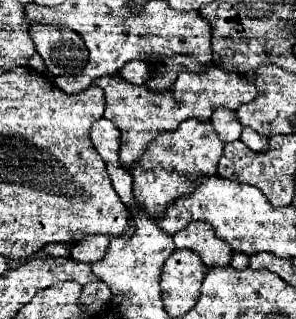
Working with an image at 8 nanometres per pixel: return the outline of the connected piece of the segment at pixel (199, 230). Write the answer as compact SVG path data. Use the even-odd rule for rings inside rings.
M188 224L182 232L174 234L176 248L186 248L196 252L206 266L228 266L232 248L224 244L224 240L218 240L214 232L210 232L208 224Z

